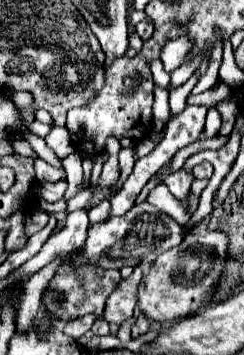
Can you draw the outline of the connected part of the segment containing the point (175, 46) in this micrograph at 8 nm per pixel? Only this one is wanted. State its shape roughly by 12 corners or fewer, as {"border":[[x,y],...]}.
{"border":[[181,34],[165,42],[163,68],[171,74],[185,62],[193,40]]}

